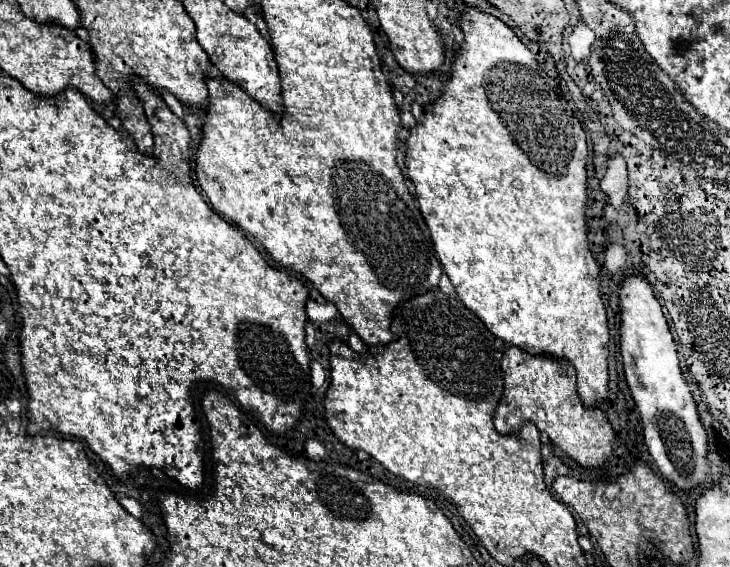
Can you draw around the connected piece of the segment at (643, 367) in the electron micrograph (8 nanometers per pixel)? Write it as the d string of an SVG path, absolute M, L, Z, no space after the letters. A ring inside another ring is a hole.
M642 274L624 278L618 290L620 302L620 354L624 378L638 406L648 452L668 482L690 490L708 480L706 430L698 418L696 402L678 366L674 338L668 330L662 306L656 300L650 282Z

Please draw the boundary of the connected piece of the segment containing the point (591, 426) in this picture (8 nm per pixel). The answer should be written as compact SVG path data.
M508 346L502 358L502 376L504 376L504 392L500 404L494 410L494 426L500 434L512 434L524 426L524 422L534 422L538 430L546 432L550 440L562 448L570 458L574 458L580 466L600 466L612 454L614 430L608 424L604 412L600 408L584 408L578 392L576 392L576 372L574 366L566 358L556 358L550 354L528 354L516 346Z

